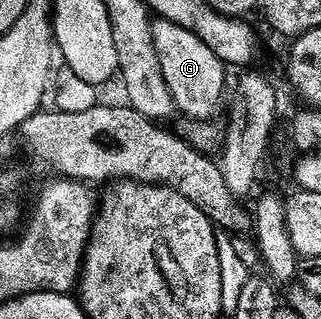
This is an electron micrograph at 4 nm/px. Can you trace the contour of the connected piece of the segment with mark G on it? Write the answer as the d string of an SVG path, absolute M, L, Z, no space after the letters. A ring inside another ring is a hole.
M158 19L154 25L156 53L160 57L160 69L164 73L164 81L168 81L168 89L174 98L174 106L179 112L187 115L190 121L210 121L222 107L222 98L226 95L226 74L228 68L221 63L196 37L194 31L184 29L167 19Z

